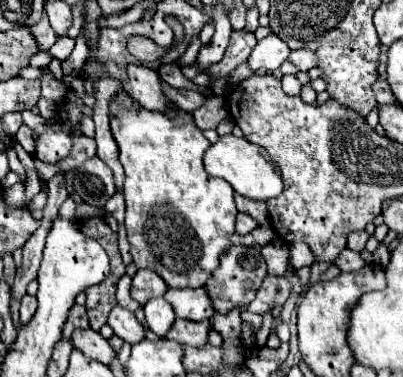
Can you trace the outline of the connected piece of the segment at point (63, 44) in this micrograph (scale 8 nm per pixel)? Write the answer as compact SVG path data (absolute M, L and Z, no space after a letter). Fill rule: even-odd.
M68 36L59 37L49 52L60 61L67 59L75 46L75 40Z

